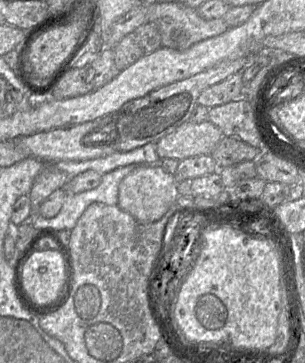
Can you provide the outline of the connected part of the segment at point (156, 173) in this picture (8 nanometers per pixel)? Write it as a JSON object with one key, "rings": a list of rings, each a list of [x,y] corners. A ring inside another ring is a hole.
{"rings":[[[137,166],[124,177],[118,189],[118,207],[141,223],[153,223],[161,219],[176,202],[179,194],[174,176],[161,166]]]}

